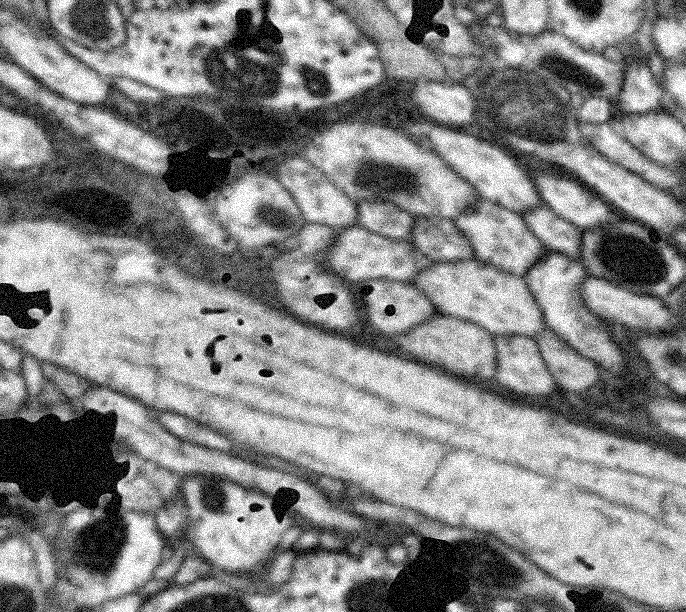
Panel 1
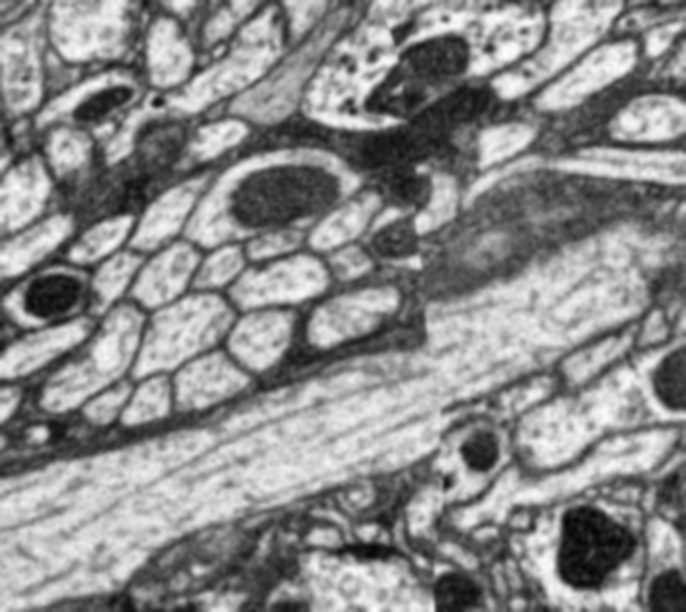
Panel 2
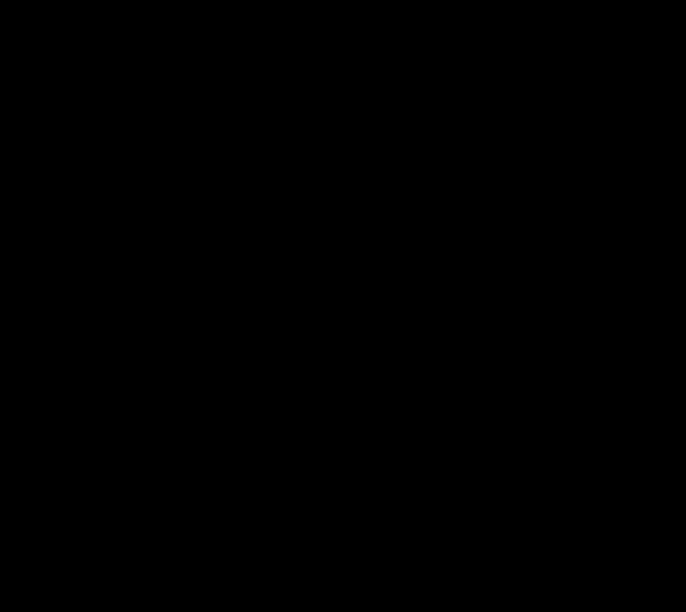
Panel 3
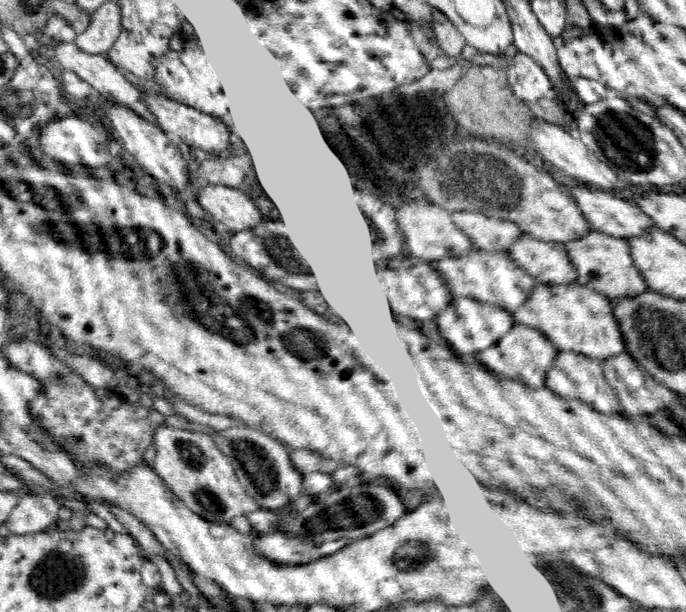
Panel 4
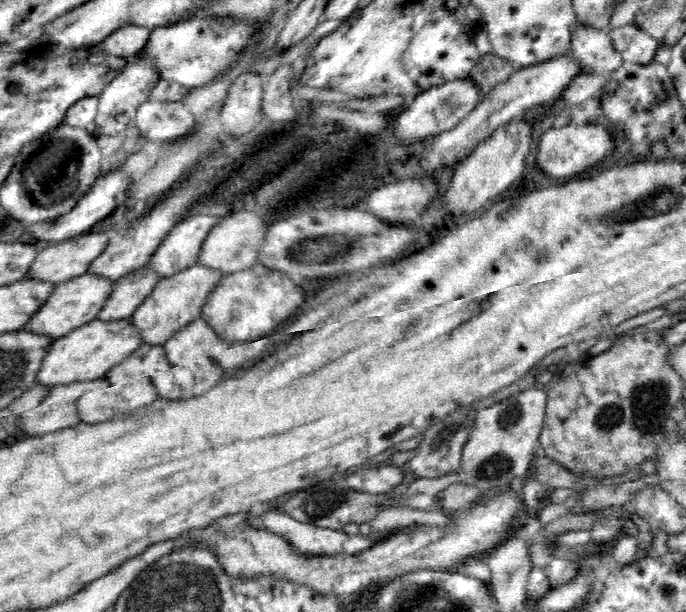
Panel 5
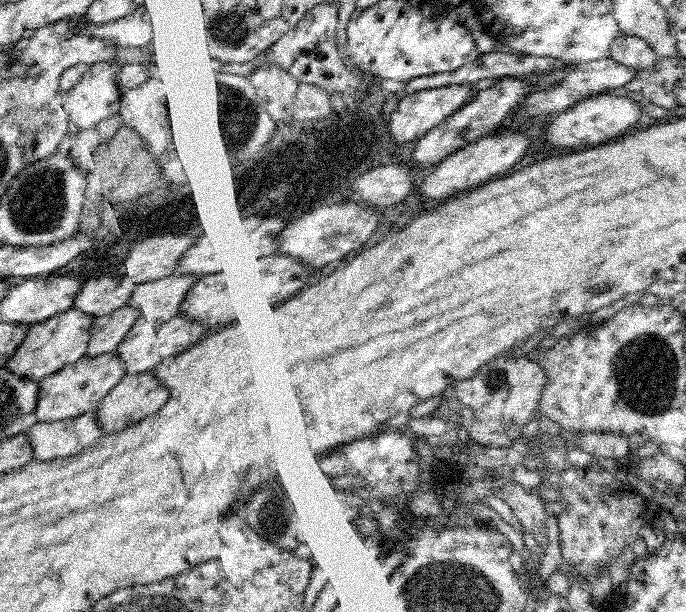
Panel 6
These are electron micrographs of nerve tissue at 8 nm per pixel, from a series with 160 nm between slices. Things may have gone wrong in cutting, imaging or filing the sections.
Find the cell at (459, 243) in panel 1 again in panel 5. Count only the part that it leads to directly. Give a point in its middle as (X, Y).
(130, 291)

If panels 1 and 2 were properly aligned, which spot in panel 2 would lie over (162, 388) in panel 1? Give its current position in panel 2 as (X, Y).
(531, 362)

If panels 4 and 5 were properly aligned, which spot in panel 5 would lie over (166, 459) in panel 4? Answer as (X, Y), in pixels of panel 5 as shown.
(525, 438)

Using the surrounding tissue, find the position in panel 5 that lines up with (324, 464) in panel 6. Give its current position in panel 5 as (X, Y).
(331, 484)

